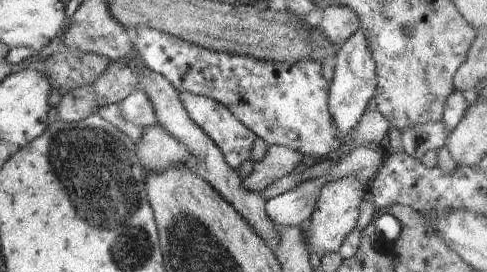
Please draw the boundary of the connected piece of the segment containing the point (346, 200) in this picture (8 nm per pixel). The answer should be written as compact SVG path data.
M356 174L345 175L327 182L318 195L315 211L305 224L306 245L311 252L318 254L337 252L345 237L355 229L359 217L361 202L369 197L367 185L362 183Z

